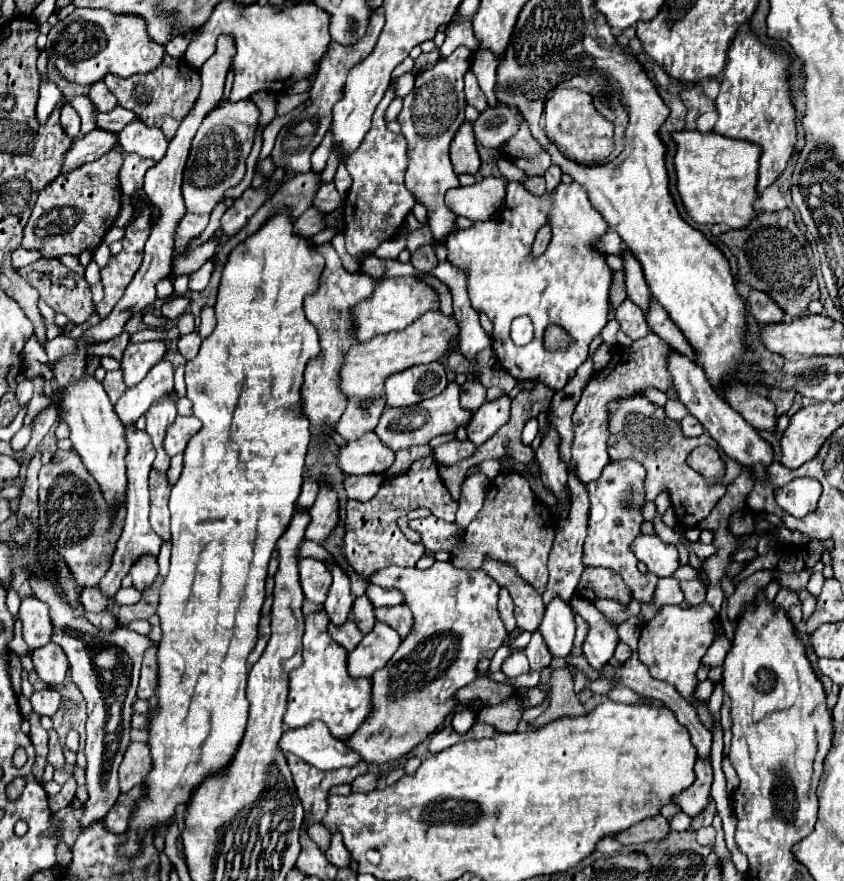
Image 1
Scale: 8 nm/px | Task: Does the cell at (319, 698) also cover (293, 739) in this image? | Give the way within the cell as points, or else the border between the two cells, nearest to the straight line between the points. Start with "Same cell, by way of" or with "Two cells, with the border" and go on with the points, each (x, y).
Two cells, with the border (286, 729), (302, 729), (309, 726), (312, 722), (322, 721), (323, 725), (326, 725), (327, 729), (330, 730), (330, 734), (346, 741)

